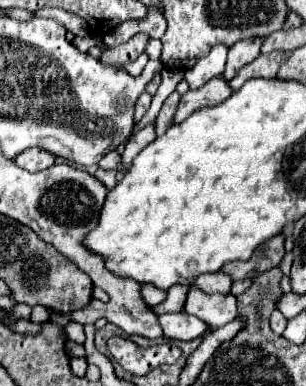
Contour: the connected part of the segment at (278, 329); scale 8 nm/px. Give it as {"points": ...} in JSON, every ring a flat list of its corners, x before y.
{"points":[[273,311,273,313,271,313,271,329,273,329,273,333,275,333,275,335,283,335,285,327,287,327,285,315,283,315,281,311]]}

